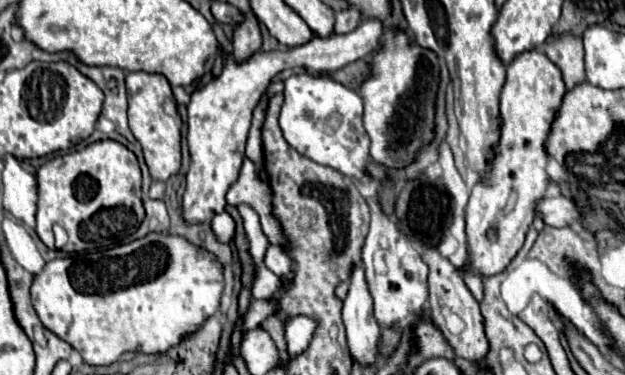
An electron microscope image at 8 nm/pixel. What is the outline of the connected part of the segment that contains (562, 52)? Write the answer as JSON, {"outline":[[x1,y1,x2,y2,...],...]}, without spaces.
{"outline":[[566,33,558,39,548,39,544,47,546,47,548,59,562,71,566,91,580,85,580,81,586,83,584,47,582,47,582,41,578,37]]}

